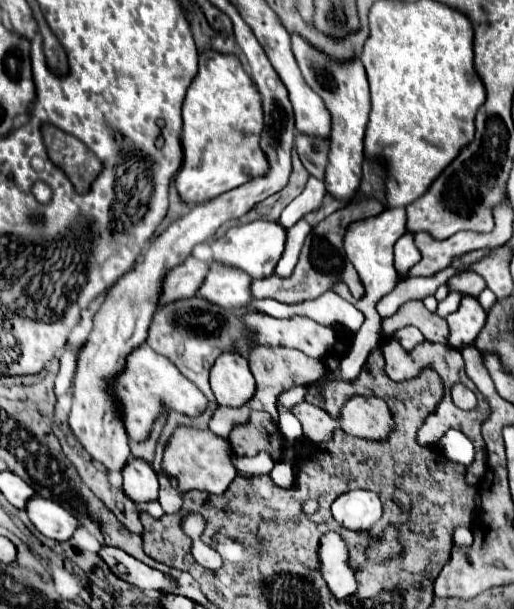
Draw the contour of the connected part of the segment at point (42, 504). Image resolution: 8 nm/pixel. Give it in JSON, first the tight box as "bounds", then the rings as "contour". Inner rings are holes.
{"bounds":[25,495,77,541],"contour":[[[35,495],[31,497],[31,501],[27,501],[25,511],[31,523],[37,527],[37,531],[41,531],[49,539],[67,541],[77,529],[77,519],[51,499],[43,499]]]}

